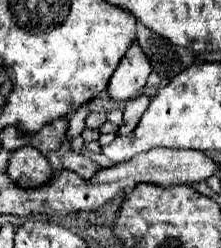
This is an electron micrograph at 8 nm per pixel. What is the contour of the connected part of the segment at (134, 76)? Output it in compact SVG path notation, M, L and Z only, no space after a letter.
M134 42L110 78L110 84L106 88L110 100L126 102L128 98L138 96L146 84L150 70L150 62L146 62L144 52Z

